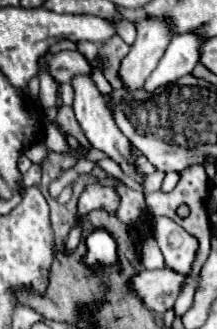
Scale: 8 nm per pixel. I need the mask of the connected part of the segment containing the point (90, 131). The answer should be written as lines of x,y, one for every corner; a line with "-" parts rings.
77,74
71,78
71,86
75,90
75,102
73,102
73,110
75,110
75,116
81,124
81,130
85,132
89,144
95,148
95,150
103,150
109,158
113,158
125,174
133,176
137,182
143,180
141,174
137,174
131,166
131,152
129,152
129,140
123,136
123,132
119,130
119,126
115,126
115,120
111,118
111,112
107,108
107,102
103,98
103,94
97,90
95,82
91,80
91,76
85,76
85,74

